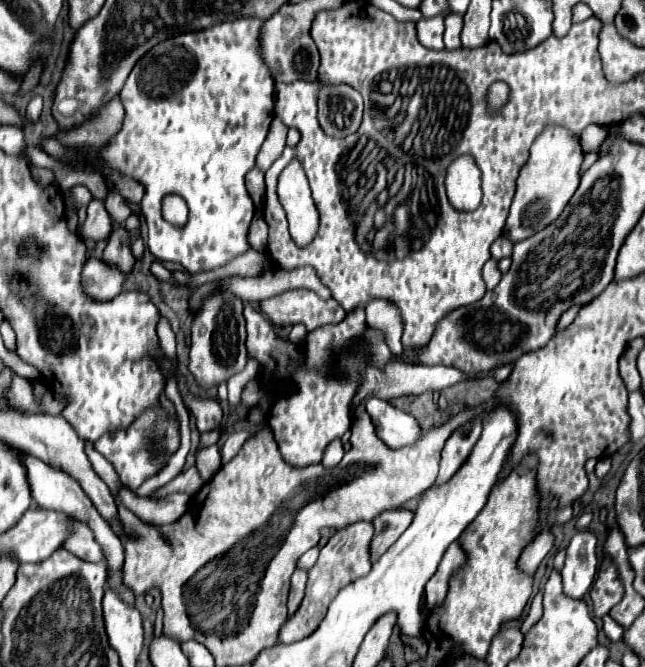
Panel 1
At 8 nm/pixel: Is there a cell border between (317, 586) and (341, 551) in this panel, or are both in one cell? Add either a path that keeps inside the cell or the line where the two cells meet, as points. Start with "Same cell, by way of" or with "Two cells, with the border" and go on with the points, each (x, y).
Same cell, by way of (326, 567)

